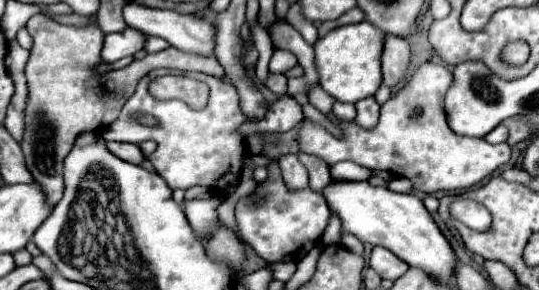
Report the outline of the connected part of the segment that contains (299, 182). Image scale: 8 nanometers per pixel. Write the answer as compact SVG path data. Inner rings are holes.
M295 154L289 156L281 156L279 158L279 168L281 168L281 176L283 182L289 190L297 192L297 190L305 190L309 186L309 178L307 178L307 170L305 166L297 160Z

